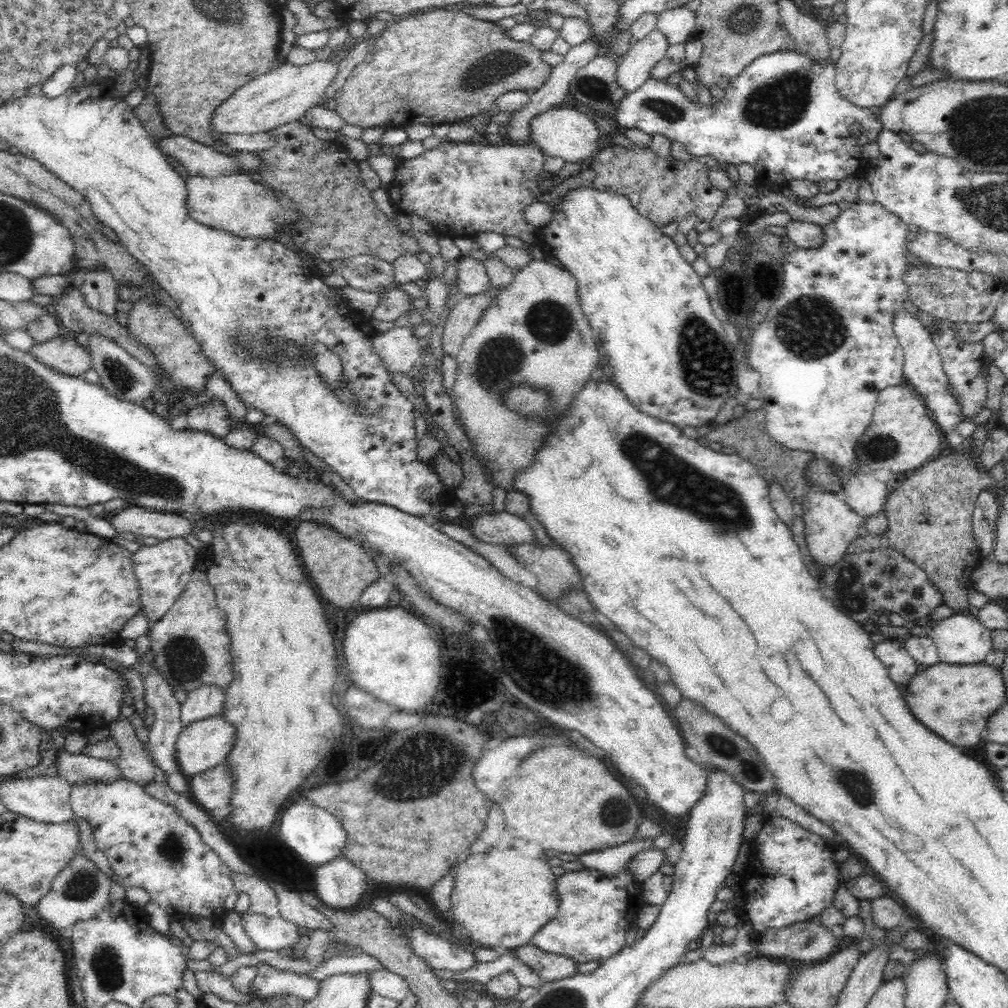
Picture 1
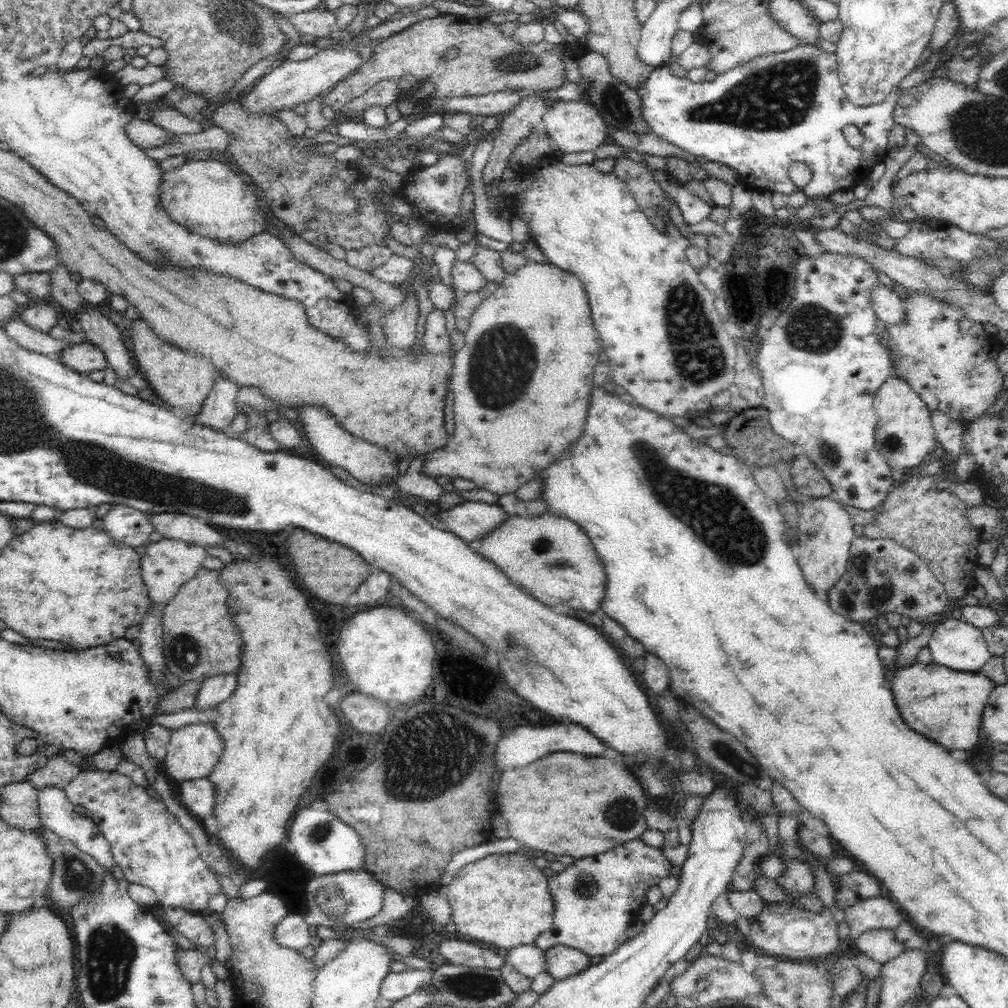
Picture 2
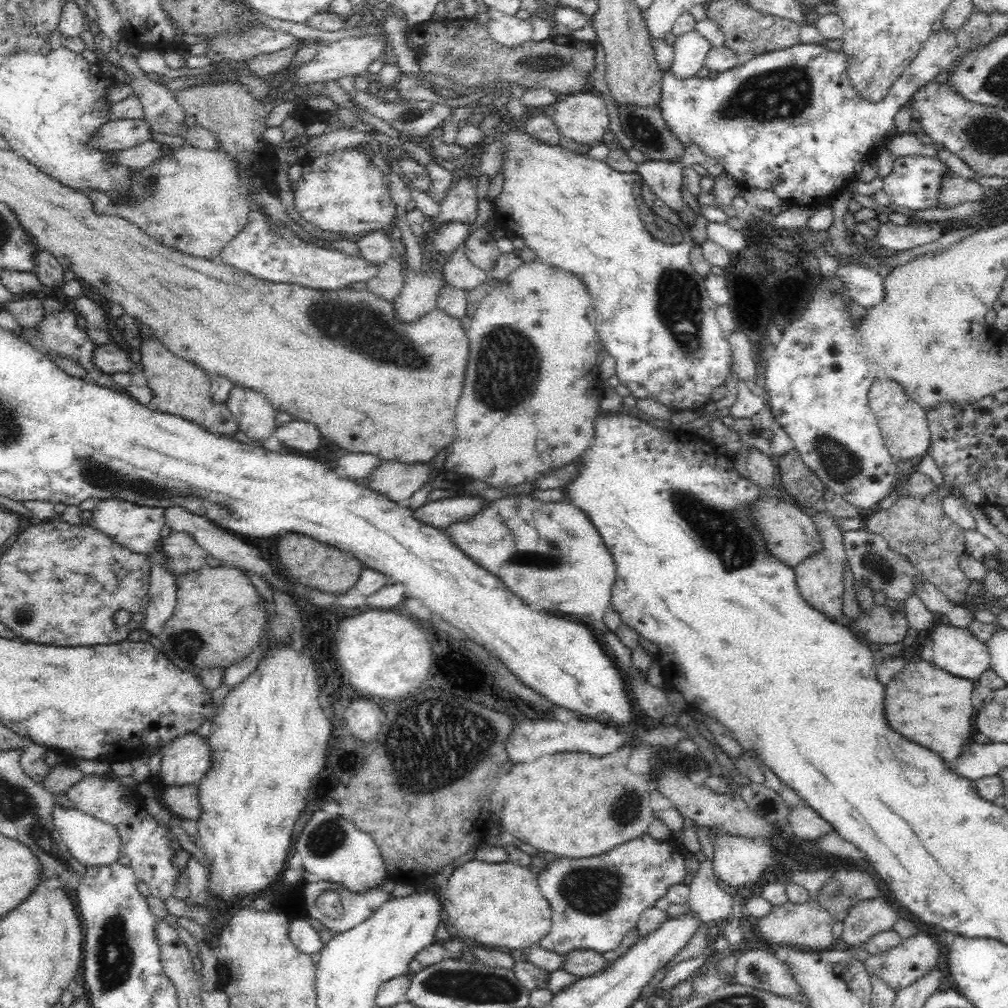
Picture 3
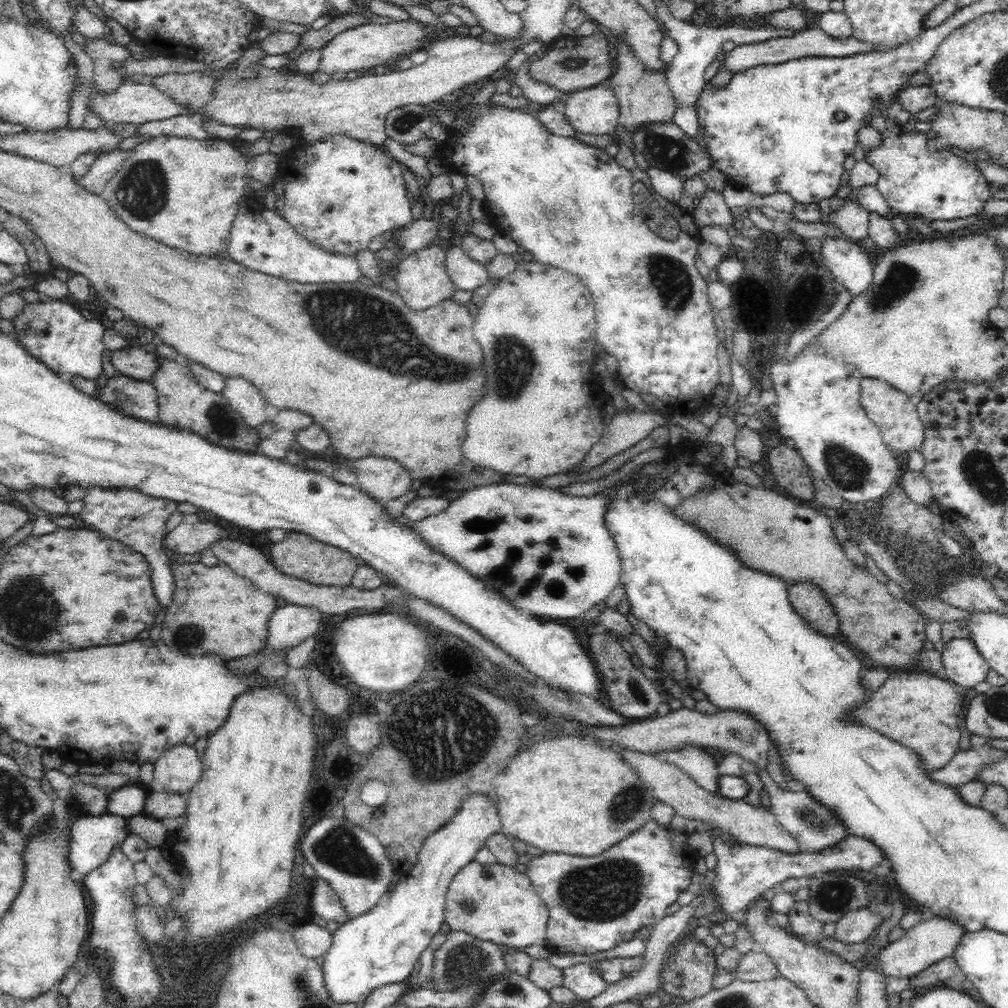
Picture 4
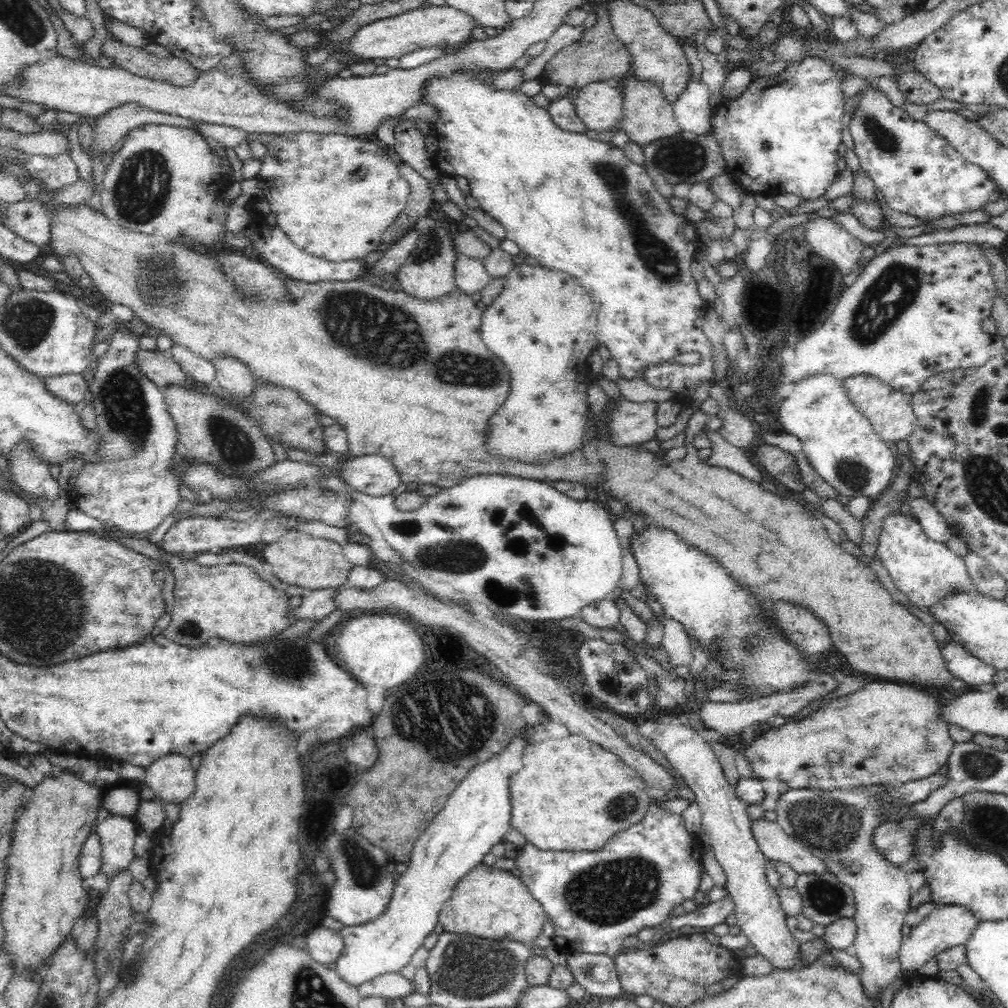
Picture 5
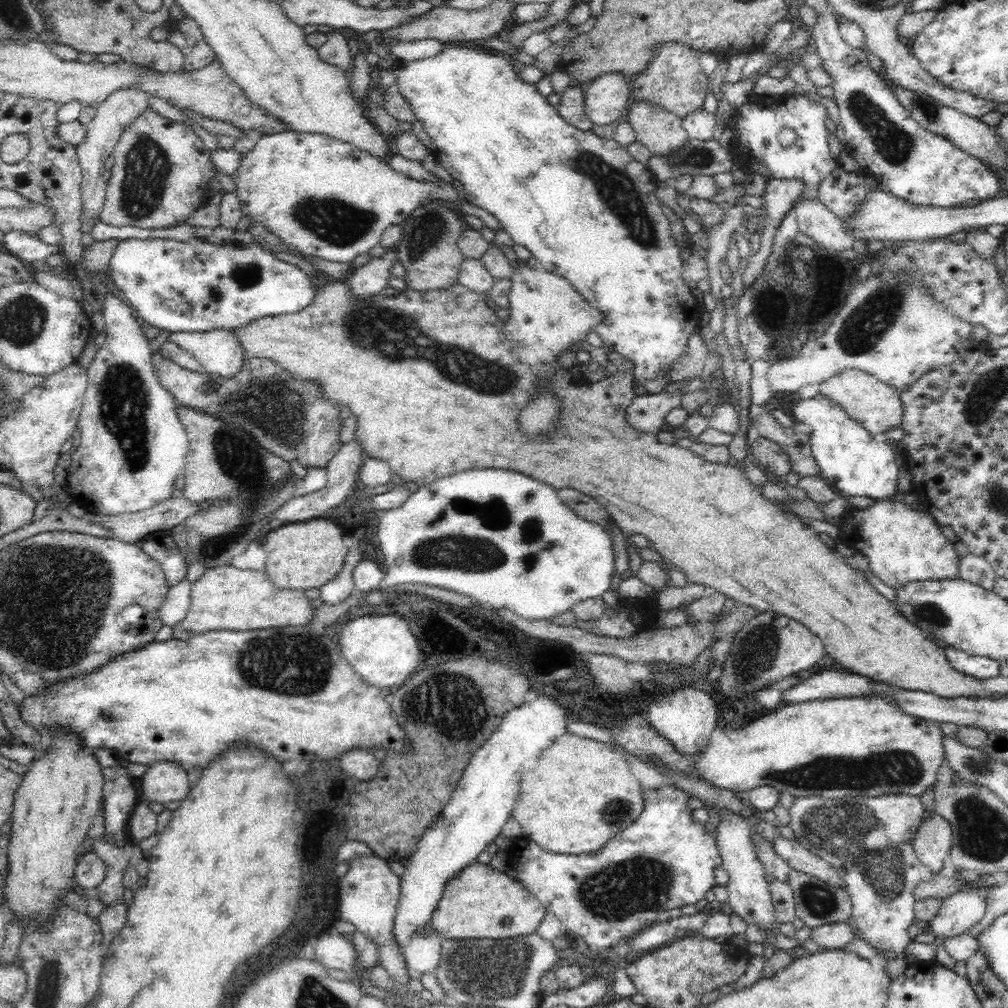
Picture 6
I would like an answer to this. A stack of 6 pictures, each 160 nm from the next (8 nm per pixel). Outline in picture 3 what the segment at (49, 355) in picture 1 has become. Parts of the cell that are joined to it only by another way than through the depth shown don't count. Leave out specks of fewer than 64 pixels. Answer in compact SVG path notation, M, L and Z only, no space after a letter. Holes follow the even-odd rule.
M112 341L94 346L90 361L106 375L113 375L116 372L130 372L130 374L134 372L128 353L120 350Z

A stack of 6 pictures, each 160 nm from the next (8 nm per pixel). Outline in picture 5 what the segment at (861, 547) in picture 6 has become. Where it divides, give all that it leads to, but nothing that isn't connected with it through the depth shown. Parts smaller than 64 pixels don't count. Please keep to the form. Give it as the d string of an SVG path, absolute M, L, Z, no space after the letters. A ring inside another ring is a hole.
M904 515L887 516L879 537L878 557L890 573L894 584L916 607L931 607L946 595L956 592L978 593L971 579L965 558L951 552L946 545L932 540L914 519Z

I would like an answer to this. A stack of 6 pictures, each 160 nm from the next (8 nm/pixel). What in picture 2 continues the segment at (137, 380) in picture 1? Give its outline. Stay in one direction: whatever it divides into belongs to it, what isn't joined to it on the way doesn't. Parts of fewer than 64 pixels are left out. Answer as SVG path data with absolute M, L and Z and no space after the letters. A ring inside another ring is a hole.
M88 304L78 317L82 324L84 340L96 345L106 359L106 366L116 374L116 381L129 382L132 376L140 376L128 349L122 343L122 333L96 305Z

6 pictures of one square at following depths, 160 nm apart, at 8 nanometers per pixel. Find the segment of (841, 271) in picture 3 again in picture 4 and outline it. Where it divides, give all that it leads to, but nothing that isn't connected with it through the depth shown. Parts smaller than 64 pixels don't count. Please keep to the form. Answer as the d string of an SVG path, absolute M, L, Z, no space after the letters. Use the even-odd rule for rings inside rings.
M830 238L821 239L821 242L821 255L832 276L852 298L865 293L873 283L874 262L869 260L861 244Z

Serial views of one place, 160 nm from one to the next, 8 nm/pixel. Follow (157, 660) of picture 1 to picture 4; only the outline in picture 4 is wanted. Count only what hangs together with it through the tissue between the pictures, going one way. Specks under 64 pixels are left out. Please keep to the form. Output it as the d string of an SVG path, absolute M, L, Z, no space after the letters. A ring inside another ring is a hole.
M201 562L171 565L179 595L165 612L160 641L184 656L216 654L222 660L232 660L257 654L266 644L268 620L277 609L275 596L258 590L257 584L238 576L229 565L208 567Z

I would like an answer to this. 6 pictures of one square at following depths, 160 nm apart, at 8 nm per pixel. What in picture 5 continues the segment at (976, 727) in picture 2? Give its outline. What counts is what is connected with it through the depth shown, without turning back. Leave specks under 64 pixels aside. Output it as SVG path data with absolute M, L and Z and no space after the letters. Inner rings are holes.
M874 680L869 685L862 688L860 692L854 692L854 695L844 696L844 698L833 700L823 707L820 707L816 712L813 712L809 717L801 721L794 721L789 717L785 726L780 729L768 729L766 731L759 731L756 738L750 743L750 747L745 752L747 761L752 765L753 776L762 778L768 781L782 781L785 782L790 789L792 788L816 788L820 790L840 790L857 789L862 786L875 786L876 784L906 784L913 780L920 780L926 776L932 776L934 773L940 772L943 764L948 762L950 753L955 745L954 739L948 733L948 724L941 717L941 704L937 696L921 690L916 685L904 684L900 682L888 682L882 680Z

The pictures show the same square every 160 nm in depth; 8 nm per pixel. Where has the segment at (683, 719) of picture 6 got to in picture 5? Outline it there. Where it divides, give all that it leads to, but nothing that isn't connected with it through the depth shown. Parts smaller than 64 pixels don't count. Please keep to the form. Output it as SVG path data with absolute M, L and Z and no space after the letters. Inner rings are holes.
M665 716L654 721L657 725L651 735L654 746L668 759L670 766L683 778L683 782L694 793L700 808L700 832L708 836L715 857L727 876L726 891L734 903L738 926L746 935L757 954L766 958L774 970L790 971L806 968L802 963L800 943L790 932L786 914L776 889L768 883L764 874L767 858L760 851L750 829L750 818L746 804L730 787L716 759L710 743L704 741L688 725L680 723L674 716Z

